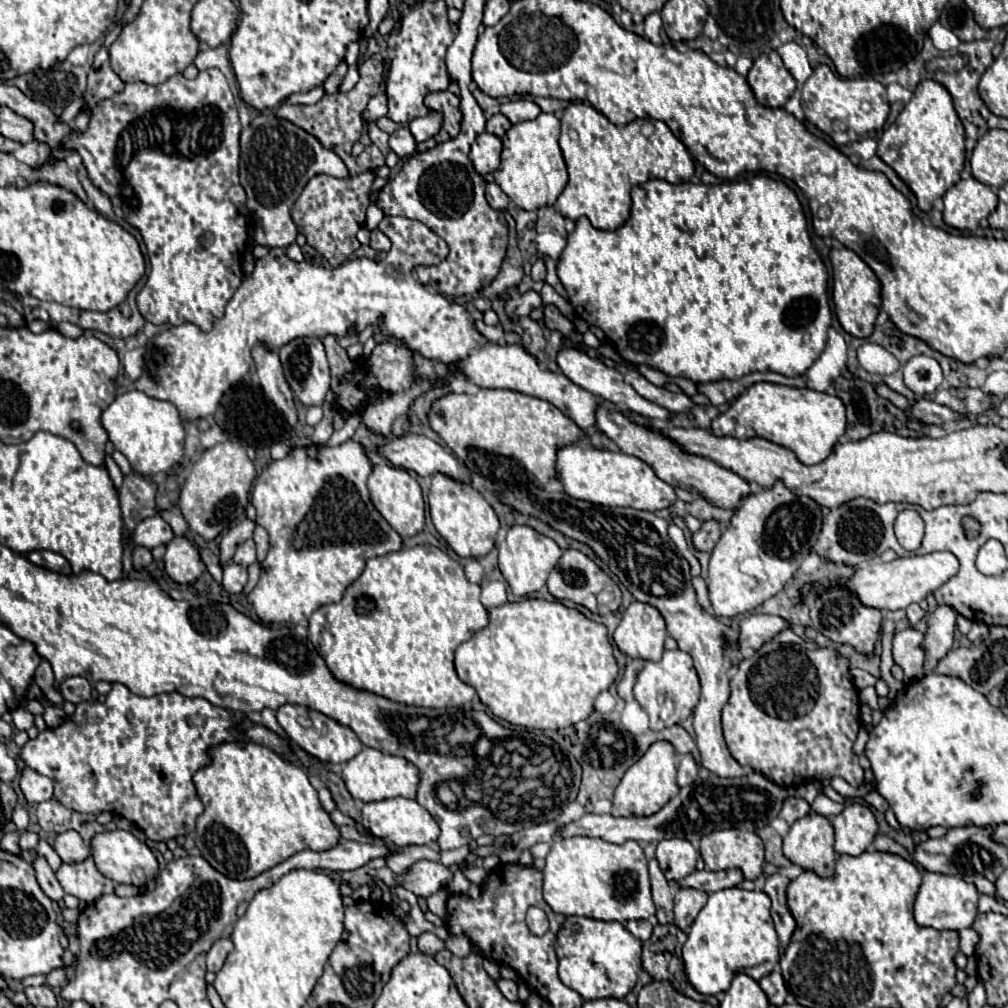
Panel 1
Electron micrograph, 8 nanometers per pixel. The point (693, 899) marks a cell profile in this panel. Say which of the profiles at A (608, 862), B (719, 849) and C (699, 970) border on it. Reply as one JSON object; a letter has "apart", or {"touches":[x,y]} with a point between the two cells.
{"A":"apart","B":"apart","C":{"touches":[698,914]}}

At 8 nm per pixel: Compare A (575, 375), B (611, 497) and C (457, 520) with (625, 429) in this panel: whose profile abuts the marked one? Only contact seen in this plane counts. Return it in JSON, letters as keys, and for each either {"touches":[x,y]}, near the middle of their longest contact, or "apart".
{"A":{"touches":[611,404]},"B":{"touches":[648,466]},"C":"apart"}

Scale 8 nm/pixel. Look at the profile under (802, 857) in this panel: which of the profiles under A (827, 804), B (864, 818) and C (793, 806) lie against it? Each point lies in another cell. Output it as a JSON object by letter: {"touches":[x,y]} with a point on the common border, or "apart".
{"A":{"touches":[819,814]},"B":{"touches":[833,837]},"C":{"touches":[800,818]}}

